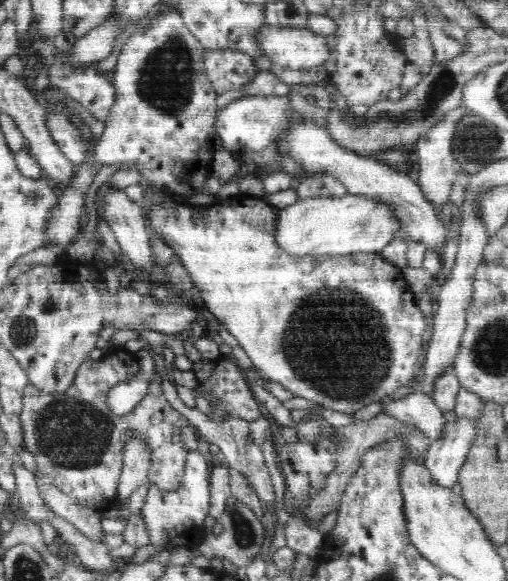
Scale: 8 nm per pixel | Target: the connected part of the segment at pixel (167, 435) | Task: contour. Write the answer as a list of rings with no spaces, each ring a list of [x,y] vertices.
[[[119,346],[98,360],[87,358],[86,362],[77,370],[73,384],[67,390],[49,394],[29,383],[25,387],[22,398],[23,408],[19,421],[23,427],[26,450],[35,456],[38,471],[49,476],[53,485],[73,498],[75,502],[91,508],[99,514],[120,505],[117,496],[120,475],[123,470],[123,448],[131,438],[140,438],[151,448],[148,484],[168,492],[179,490],[182,486],[189,450],[183,442],[184,436],[181,428],[189,424],[188,420],[171,407],[167,398],[163,396],[160,379],[151,380],[147,394],[131,412],[119,416],[110,412],[108,407],[106,394],[112,386],[126,381],[136,371],[137,359],[136,353],[127,351],[124,346]]]

